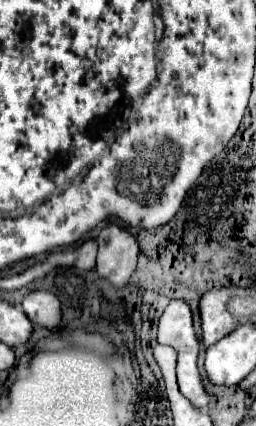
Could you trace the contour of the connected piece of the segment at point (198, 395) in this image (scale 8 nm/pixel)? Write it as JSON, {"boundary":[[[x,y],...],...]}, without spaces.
{"boundary":[[[173,300],[167,310],[163,312],[161,320],[159,320],[159,336],[157,340],[165,346],[175,348],[177,352],[177,382],[179,382],[179,390],[181,394],[195,406],[195,408],[205,408],[209,402],[209,394],[203,390],[201,386],[201,378],[199,378],[199,370],[197,370],[197,352],[199,352],[199,342],[195,338],[193,332],[193,318],[191,318],[191,310],[185,302],[181,300]]]}

